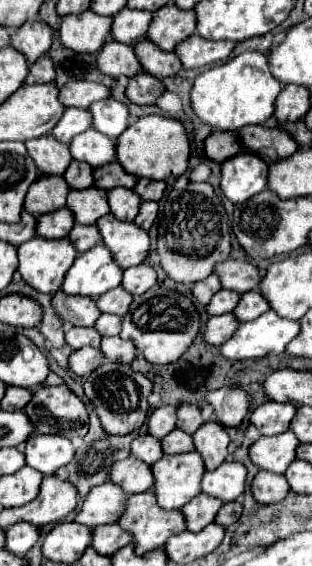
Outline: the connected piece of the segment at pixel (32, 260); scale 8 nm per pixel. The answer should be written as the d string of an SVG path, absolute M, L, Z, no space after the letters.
M34 236L32 240L18 246L18 268L22 280L42 294L54 294L74 264L74 246L62 240L42 240Z

